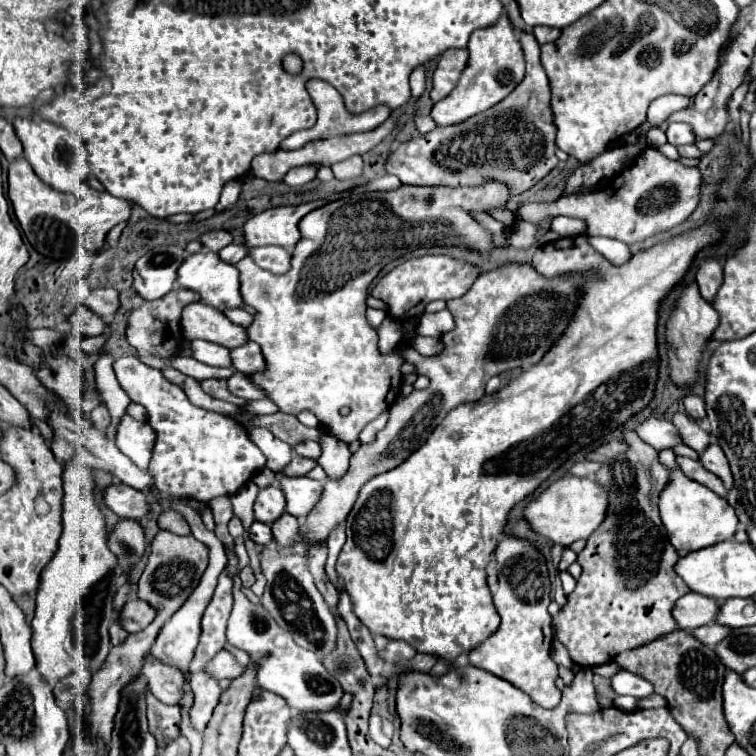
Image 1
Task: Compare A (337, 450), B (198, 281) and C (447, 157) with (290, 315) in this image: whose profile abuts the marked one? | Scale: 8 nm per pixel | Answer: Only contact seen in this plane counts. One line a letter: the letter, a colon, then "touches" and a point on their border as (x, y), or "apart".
A: touches (336, 438)
B: touches (239, 285)
C: touches (462, 185)

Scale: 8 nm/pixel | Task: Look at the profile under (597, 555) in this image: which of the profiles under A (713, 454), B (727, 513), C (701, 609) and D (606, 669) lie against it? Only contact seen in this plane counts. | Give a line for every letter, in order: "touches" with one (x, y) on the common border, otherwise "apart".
A: apart
B: touches (662, 521)
C: touches (673, 608)
D: touches (604, 663)

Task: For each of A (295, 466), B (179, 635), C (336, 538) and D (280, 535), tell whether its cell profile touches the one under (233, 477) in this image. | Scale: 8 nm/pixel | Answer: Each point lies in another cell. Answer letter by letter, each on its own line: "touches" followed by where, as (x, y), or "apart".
A: apart
B: touches (171, 497)
C: apart
D: apart

